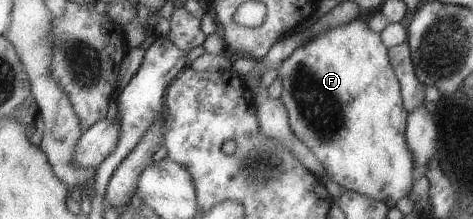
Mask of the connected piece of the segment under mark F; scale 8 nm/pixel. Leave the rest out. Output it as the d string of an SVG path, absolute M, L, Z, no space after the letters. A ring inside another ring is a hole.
M365 17L349 20L344 24L327 28L306 40L303 40L298 47L295 47L288 58L284 59L279 67L277 67L277 76L280 77L282 83L282 92L280 100L285 107L288 122L291 131L294 133L303 145L317 157L317 159L325 166L327 173L330 175L331 181L335 182L341 189L354 191L355 193L367 196L377 201L393 200L396 202L399 198L408 195L407 191L410 188L411 182L415 179L416 174L414 165L411 159L411 154L407 149L405 141L406 119L408 111L403 107L402 97L400 94L400 85L395 77L393 68L388 60L387 48L381 41L377 32L371 31L367 25Z

